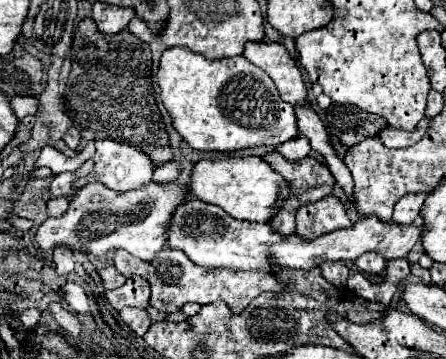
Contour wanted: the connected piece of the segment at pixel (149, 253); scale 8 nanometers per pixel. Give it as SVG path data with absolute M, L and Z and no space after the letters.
M64 172L54 177L50 193L68 197L68 211L58 219L48 219L40 225L36 233L36 243L42 249L54 249L56 245L66 245L74 251L90 251L104 255L108 251L124 249L140 259L154 259L158 251L168 241L168 225L172 221L178 203L186 203L188 185L176 183L146 183L142 189L132 189L126 193L110 191L102 183L88 183L72 193L72 172Z

